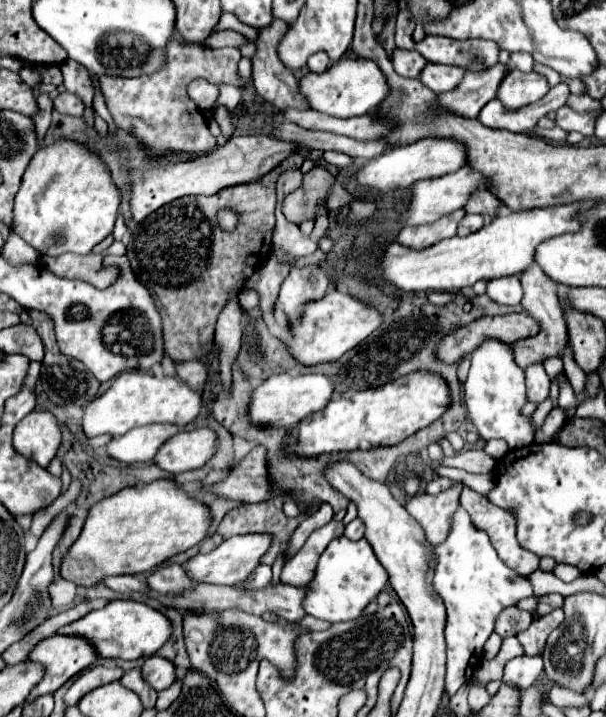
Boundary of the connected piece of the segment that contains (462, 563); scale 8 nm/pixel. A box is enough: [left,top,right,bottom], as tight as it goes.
[433,505,531,695]

